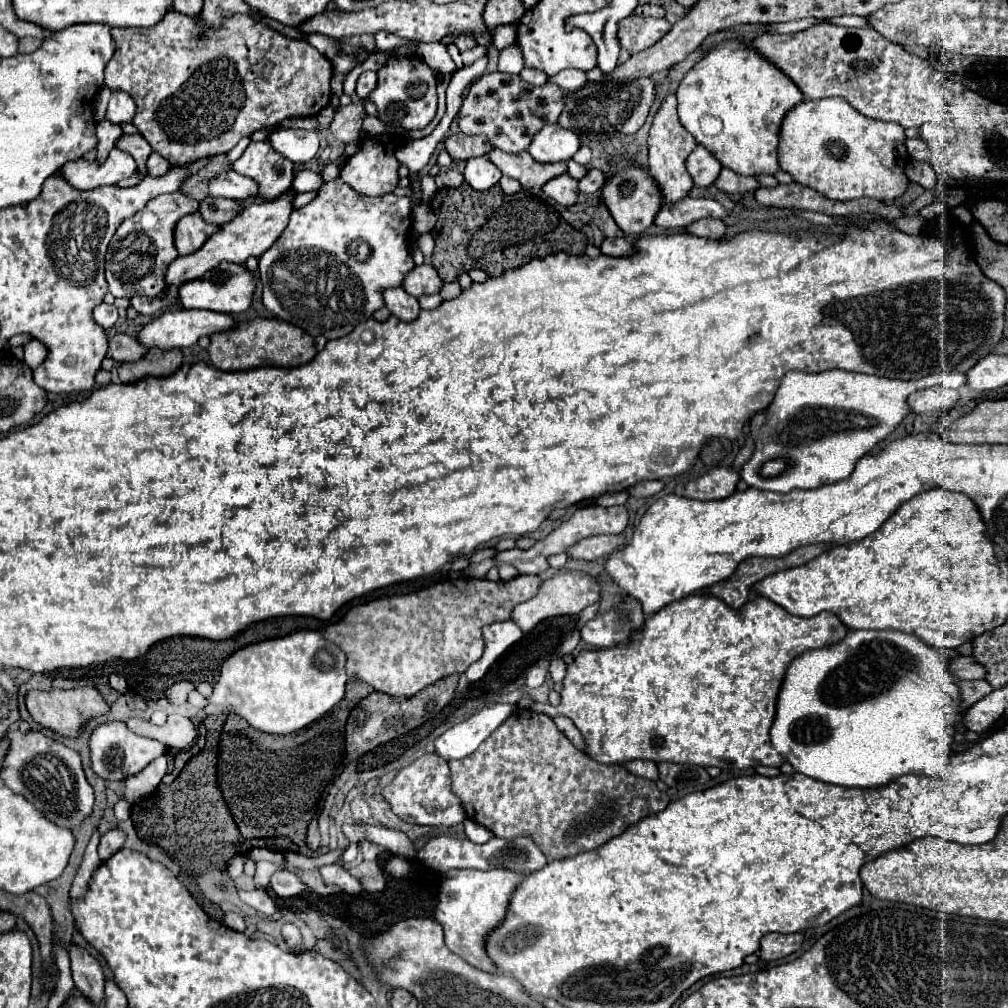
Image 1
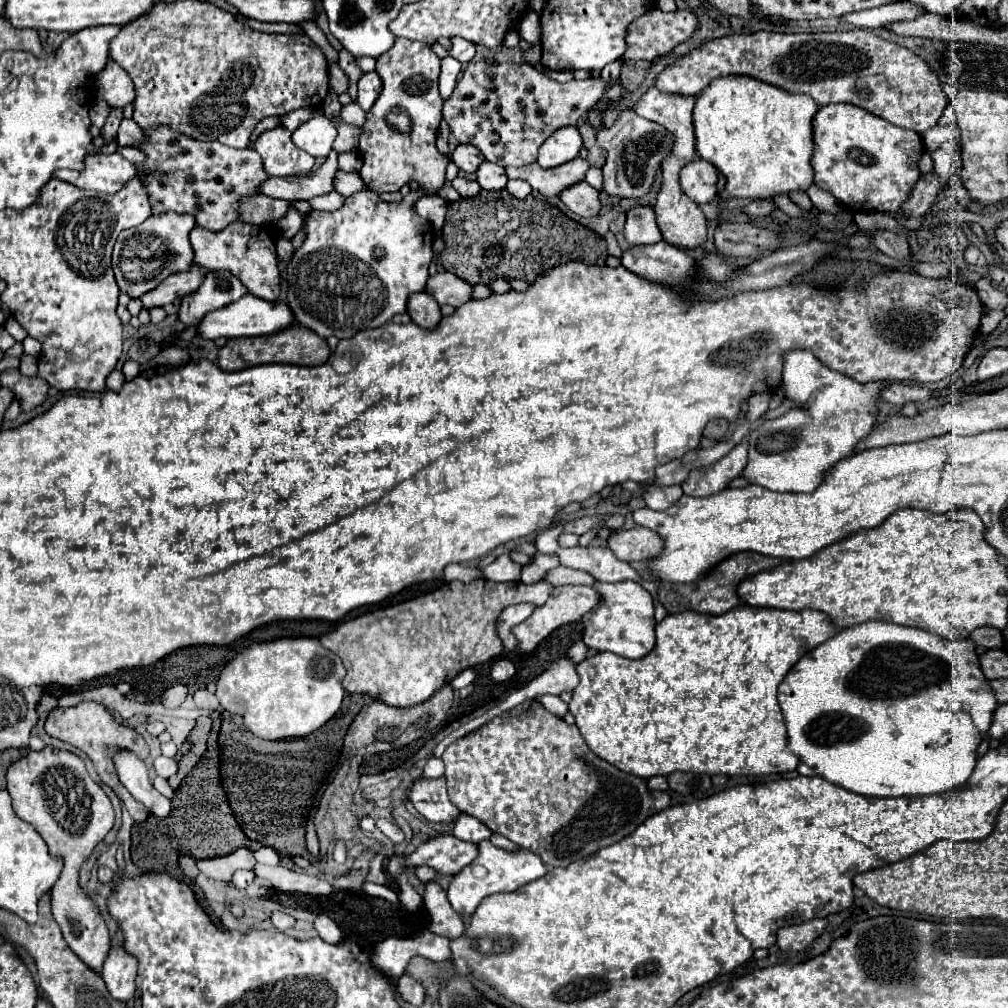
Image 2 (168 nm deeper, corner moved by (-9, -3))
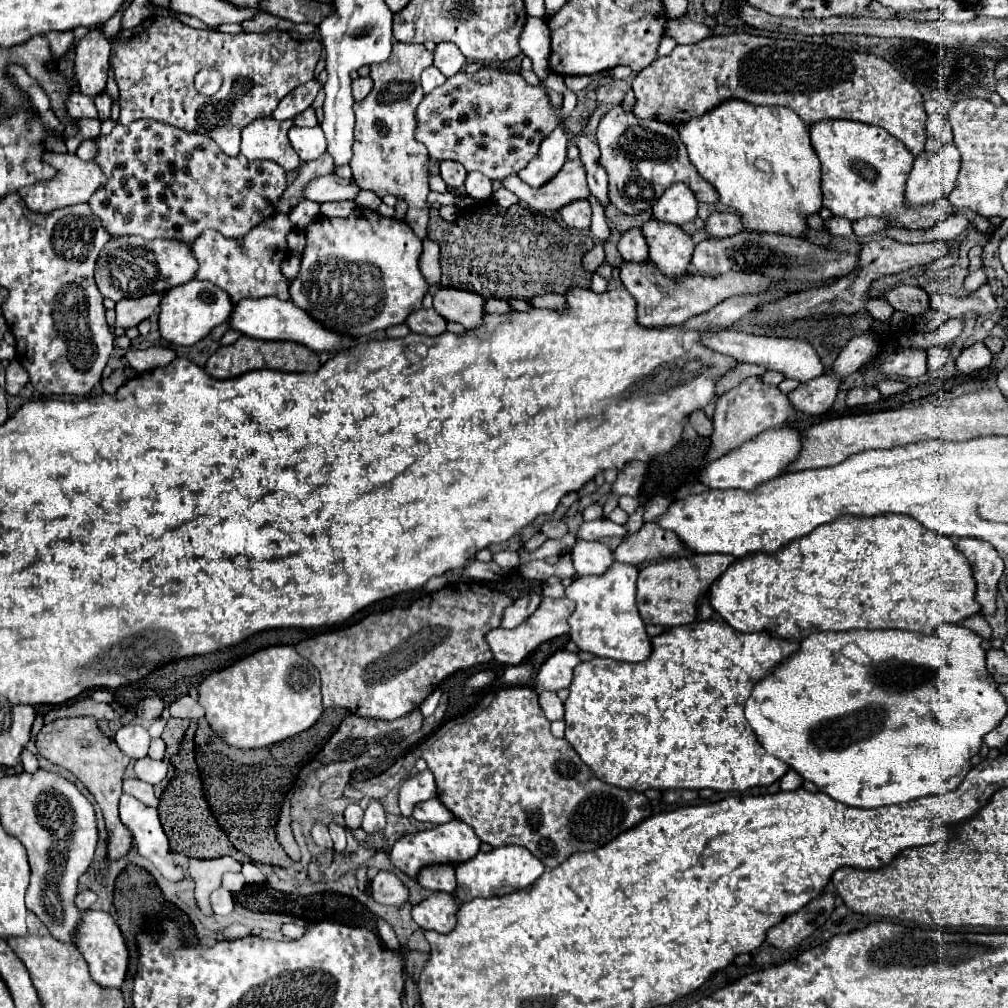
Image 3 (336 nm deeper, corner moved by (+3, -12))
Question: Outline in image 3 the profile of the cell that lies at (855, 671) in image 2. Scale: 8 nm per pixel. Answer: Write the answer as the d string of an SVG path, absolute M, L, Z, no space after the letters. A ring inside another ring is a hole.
M941 624L939 634L927 636L921 632L903 632L903 630L851 630L851 632L815 632L807 638L801 640L799 652L789 656L769 678L761 680L759 686L753 688L747 704L745 704L745 716L757 734L761 746L773 754L775 758L787 762L797 774L801 774L805 780L811 780L821 792L829 794L833 800L843 802L847 806L855 808L881 808L881 806L891 806L891 804L903 804L911 802L915 798L923 796L943 796L947 792L953 792L959 788L967 772L971 770L971 758L979 752L983 746L983 736L991 732L1001 718L1007 714L1007 702L1005 698L997 692L997 684L993 678L987 674L985 668L985 650L983 650L983 640L975 636L971 630L955 624ZM855 642L861 646L861 650L871 658L869 666L855 664L835 650L841 650L841 646Z

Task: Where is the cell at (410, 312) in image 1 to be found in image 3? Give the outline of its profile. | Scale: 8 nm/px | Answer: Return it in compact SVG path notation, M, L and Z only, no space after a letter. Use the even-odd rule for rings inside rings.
M415 310L411 316L407 316L405 324L411 328L415 334L425 334L425 336L439 336L445 332L445 320L435 312L435 310Z

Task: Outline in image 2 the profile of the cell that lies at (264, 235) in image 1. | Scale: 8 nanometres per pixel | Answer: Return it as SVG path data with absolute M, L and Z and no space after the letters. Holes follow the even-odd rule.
M191 265L191 269L187 273L175 273L175 275L167 277L167 281L163 281L157 289L143 293L143 297L139 297L139 299L141 299L145 309L165 307L173 299L185 297L187 293L193 293L201 285L205 273L207 273L207 269L203 269L199 265Z

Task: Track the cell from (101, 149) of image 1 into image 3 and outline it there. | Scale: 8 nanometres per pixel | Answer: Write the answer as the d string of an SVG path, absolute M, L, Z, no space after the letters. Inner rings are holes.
M99 94L95 96L95 106L97 106L97 112L99 112L99 120L107 120L109 114L111 114L111 100L107 94Z

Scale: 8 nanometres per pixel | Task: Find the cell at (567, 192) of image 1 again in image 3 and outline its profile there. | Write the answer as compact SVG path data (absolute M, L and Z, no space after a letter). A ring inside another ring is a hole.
M575 200L567 206L563 206L563 210L559 210L559 214L567 228L585 230L591 224L591 206L587 200Z

